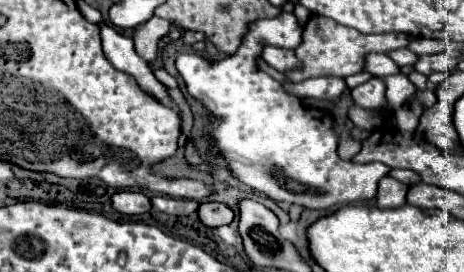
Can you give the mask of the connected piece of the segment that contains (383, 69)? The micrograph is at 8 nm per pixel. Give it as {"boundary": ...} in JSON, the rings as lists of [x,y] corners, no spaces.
{"boundary":[[[368,54],[366,56],[366,72],[370,70],[372,76],[390,76],[390,74],[398,74],[400,68],[398,64],[384,54]]]}

